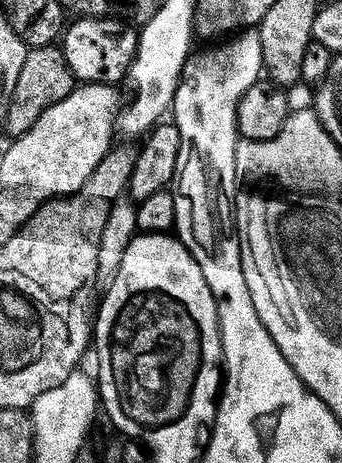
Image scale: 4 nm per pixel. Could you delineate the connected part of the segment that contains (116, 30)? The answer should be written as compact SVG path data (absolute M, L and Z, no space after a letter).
M78 18L74 25L72 23L65 29L64 33L64 51L65 51L65 60L69 64L69 68L72 72L72 75L79 83L92 83L92 84L108 84L111 86L118 85L117 83L125 81L127 74L129 73L129 67L134 63L134 55L138 53L138 38L140 35L139 29L137 27L129 28L126 24L121 24L118 20L82 20L86 18Z

